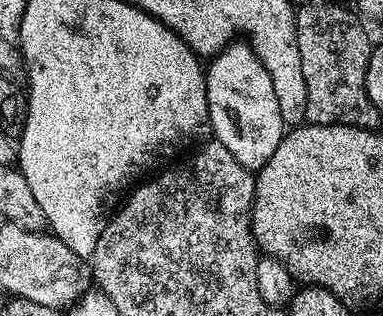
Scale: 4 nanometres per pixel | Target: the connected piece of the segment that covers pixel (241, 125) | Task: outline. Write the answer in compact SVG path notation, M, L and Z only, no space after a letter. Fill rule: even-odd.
M236 40L209 61L205 73L210 127L215 141L246 169L257 172L272 158L286 133L268 70L249 44Z

